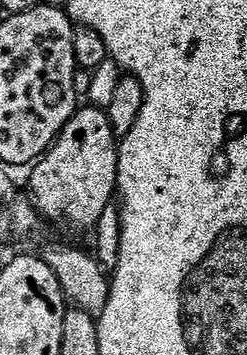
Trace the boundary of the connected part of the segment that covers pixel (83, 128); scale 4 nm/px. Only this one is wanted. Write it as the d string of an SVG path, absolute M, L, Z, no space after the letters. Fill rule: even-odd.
M81 106L43 159L31 168L31 202L45 220L53 219L64 227L91 232L106 205L113 203L117 194L116 162L119 156L118 136L110 125L107 110Z

